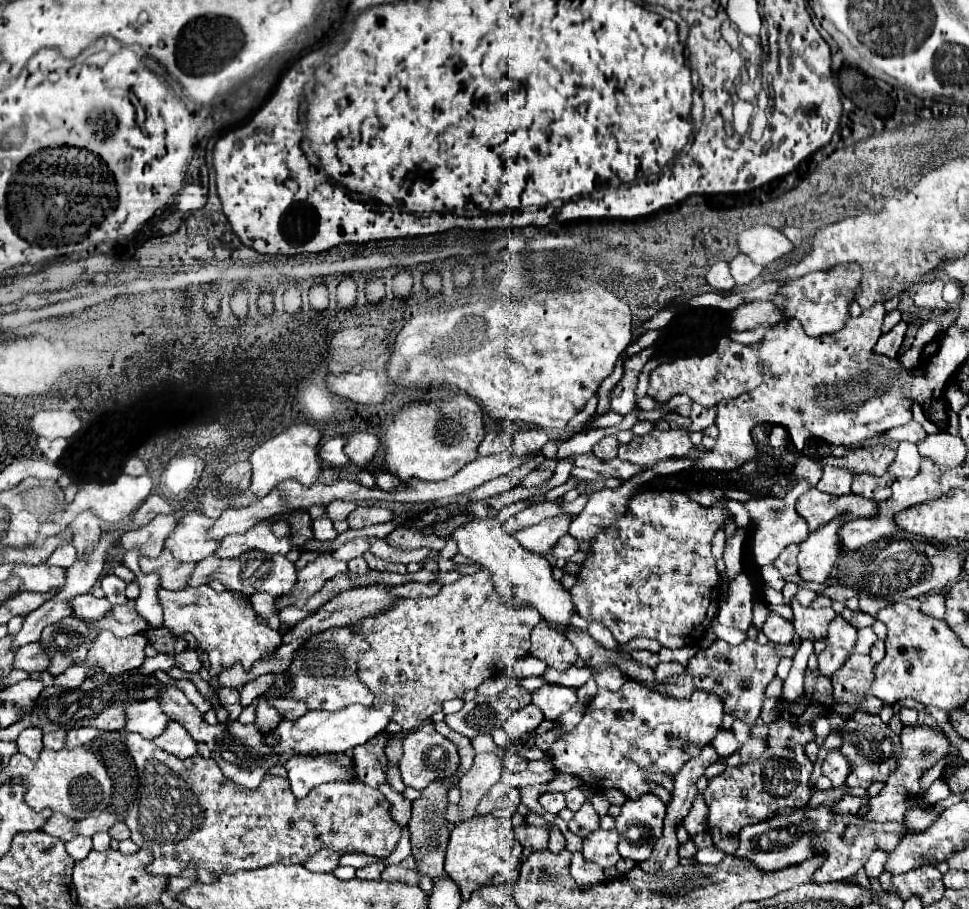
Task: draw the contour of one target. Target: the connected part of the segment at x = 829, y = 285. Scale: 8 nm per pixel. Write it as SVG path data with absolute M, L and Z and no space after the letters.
M836 264L826 272L810 272L798 280L792 280L786 286L778 288L776 294L786 298L786 304L782 306L784 314L788 318L796 318L802 324L804 332L816 338L822 334L842 330L846 320L850 318L848 306L854 302L860 282L862 282L862 268L858 264Z

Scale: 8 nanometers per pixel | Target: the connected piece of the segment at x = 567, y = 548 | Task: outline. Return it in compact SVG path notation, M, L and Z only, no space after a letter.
M566 534L566 538L560 538L558 544L556 544L550 552L552 552L554 558L564 558L564 560L568 560L570 556L574 556L574 554L578 552L578 546L580 546L580 542L578 542L576 538L572 538L572 536Z

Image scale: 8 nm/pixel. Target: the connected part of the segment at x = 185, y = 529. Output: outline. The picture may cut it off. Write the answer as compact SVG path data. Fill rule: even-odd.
M198 510L186 512L176 528L168 534L164 548L168 548L176 562L200 562L214 554L218 540L208 540L206 530L214 524L212 518Z

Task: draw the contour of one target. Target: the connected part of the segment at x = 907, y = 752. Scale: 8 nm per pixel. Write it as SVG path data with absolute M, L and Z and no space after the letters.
M926 724L906 726L900 738L904 744L904 756L900 764L908 764L916 768L918 780L928 768L932 768L938 760L942 760L948 754L948 746L950 746L944 732L938 732Z

